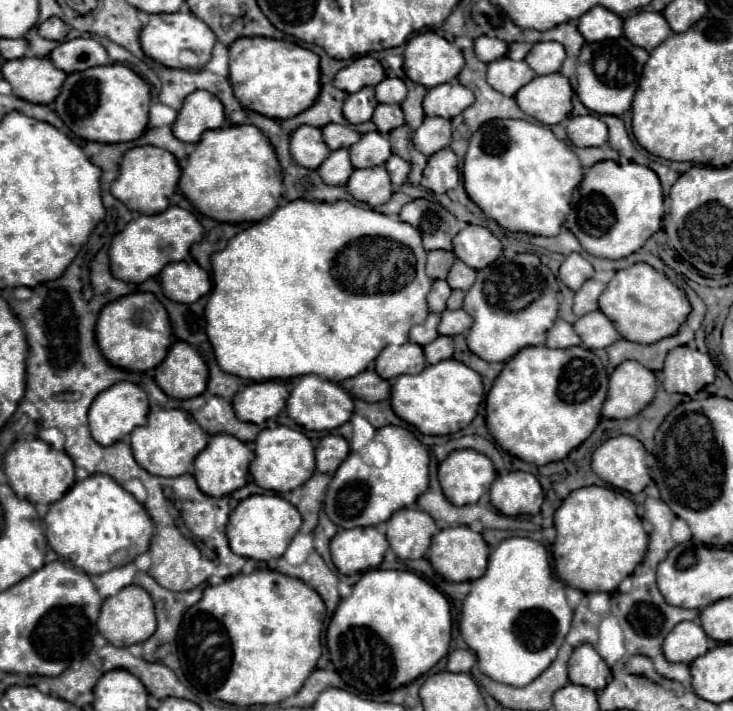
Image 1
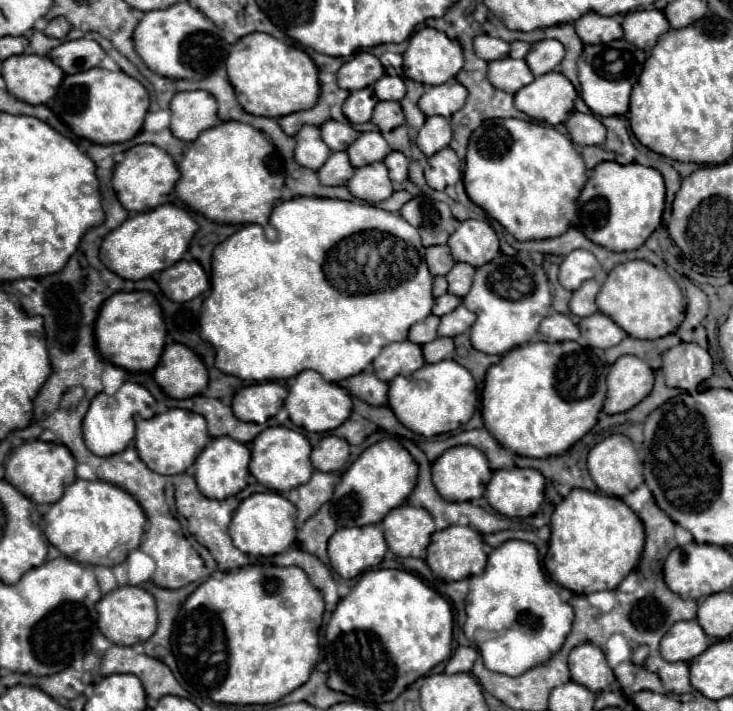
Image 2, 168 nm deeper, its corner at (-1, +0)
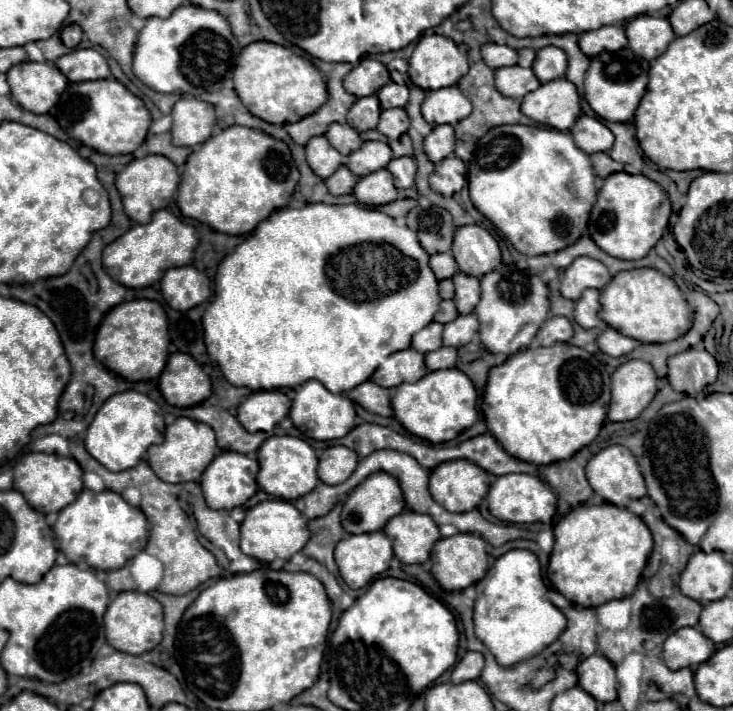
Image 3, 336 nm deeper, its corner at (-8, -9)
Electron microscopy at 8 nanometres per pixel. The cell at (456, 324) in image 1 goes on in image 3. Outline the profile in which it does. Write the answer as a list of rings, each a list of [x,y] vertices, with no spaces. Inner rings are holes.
[[[458,315],[456,321],[450,321],[444,325],[444,333],[442,333],[442,339],[444,339],[444,345],[448,347],[462,347],[466,343],[472,341],[474,333],[478,331],[480,323],[476,319],[476,315]]]

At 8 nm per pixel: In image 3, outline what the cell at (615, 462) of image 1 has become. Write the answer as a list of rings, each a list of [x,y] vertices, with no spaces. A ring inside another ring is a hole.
[[[610,445],[610,447],[602,449],[600,453],[596,453],[586,465],[586,479],[588,479],[590,487],[594,489],[594,493],[598,493],[606,503],[612,503],[616,507],[624,507],[630,501],[646,495],[644,477],[638,469],[638,463],[636,463],[634,455],[630,453],[630,449],[622,447],[622,445]]]

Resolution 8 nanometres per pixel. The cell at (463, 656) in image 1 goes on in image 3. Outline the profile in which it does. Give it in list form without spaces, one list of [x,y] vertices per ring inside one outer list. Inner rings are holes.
[[[468,651],[452,669],[452,683],[460,683],[460,681],[470,681],[470,679],[478,679],[484,667],[484,657],[482,653],[476,651]]]

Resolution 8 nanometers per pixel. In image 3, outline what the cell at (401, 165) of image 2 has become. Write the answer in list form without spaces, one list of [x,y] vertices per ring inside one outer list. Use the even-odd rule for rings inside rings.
[[[398,157],[392,159],[386,167],[392,177],[394,177],[394,185],[398,189],[408,189],[414,185],[414,177],[416,177],[416,161],[412,157]]]

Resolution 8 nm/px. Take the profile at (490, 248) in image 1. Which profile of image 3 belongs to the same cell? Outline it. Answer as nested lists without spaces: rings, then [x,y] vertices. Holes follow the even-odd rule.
[[[462,225],[456,229],[452,255],[460,273],[472,277],[482,277],[502,263],[496,239],[478,225]]]

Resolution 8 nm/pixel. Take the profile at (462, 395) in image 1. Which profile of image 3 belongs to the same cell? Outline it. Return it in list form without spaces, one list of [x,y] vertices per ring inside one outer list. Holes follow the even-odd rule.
[[[456,367],[426,373],[416,383],[398,385],[392,397],[394,417],[406,427],[408,433],[426,439],[430,443],[444,443],[456,439],[464,429],[472,427],[478,419],[476,411],[478,393],[472,381]]]

